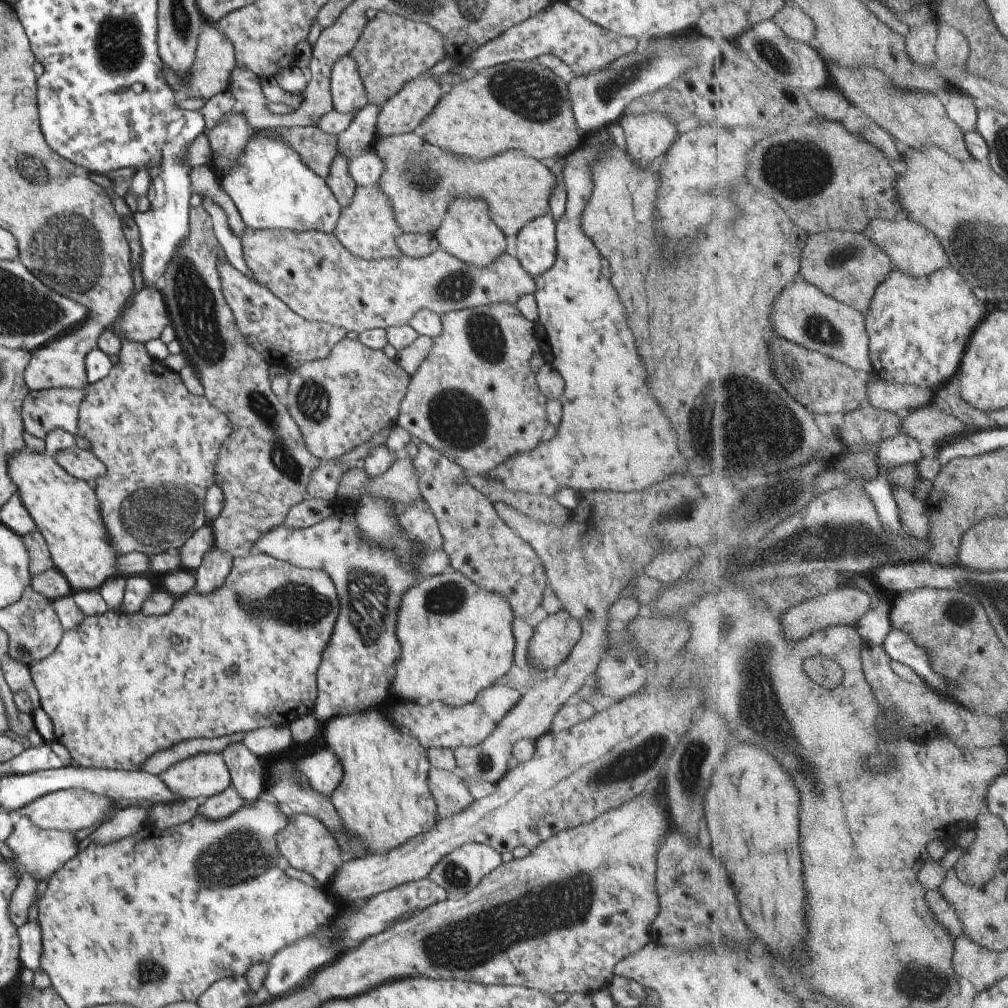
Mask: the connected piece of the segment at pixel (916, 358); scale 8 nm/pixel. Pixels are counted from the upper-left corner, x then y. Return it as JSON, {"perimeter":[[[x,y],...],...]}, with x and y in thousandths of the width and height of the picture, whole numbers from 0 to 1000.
{"perimeter":[[[946,264],[935,266],[919,275],[903,274],[891,266],[885,268],[881,278],[871,286],[864,306],[858,315],[864,331],[864,354],[872,373],[888,380],[929,388],[952,369],[966,327],[980,310],[980,304],[966,292],[961,278]]]}

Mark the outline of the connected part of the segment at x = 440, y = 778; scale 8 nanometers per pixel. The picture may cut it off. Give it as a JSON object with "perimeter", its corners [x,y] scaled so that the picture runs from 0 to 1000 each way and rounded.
{"perimeter":[[[429,762],[425,766],[425,782],[431,790],[433,806],[438,813],[462,804],[471,795],[460,778],[460,772],[440,763]]]}

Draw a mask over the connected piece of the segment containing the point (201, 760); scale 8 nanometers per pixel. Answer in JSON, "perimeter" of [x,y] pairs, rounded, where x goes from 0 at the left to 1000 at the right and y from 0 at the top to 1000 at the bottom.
{"perimeter":[[[197,747],[167,761],[159,768],[179,792],[208,792],[222,786],[230,773],[220,747]]]}

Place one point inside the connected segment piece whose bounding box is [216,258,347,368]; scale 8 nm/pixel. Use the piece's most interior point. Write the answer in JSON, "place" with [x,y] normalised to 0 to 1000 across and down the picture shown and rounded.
{"place":[280,335]}

